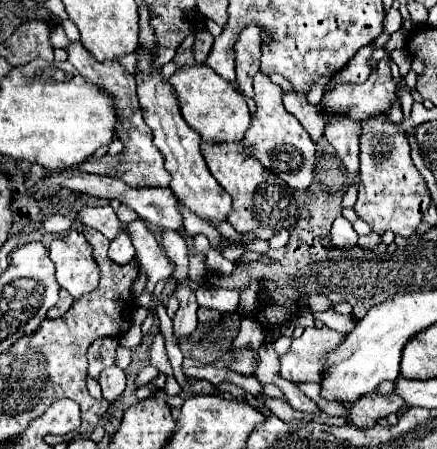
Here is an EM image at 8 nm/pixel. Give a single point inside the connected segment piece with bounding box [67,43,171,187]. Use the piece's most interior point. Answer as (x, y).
(140, 164)

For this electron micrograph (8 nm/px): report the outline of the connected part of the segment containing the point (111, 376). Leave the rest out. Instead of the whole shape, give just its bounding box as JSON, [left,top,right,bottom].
[99,365,125,401]

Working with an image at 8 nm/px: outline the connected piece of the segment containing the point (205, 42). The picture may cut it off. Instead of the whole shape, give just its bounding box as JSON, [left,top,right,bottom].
[193,31,213,63]

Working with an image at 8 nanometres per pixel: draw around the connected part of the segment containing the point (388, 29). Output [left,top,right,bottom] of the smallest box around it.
[383,7,401,35]

